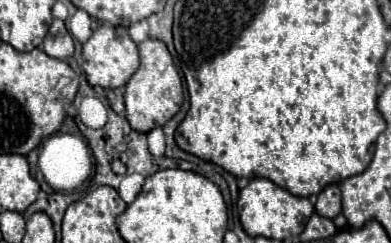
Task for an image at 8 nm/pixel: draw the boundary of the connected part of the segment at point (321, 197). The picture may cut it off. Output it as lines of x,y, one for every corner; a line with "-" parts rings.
337,183
327,185
319,195
317,195
317,203
315,203
315,211
323,217
335,219
341,213
341,191

